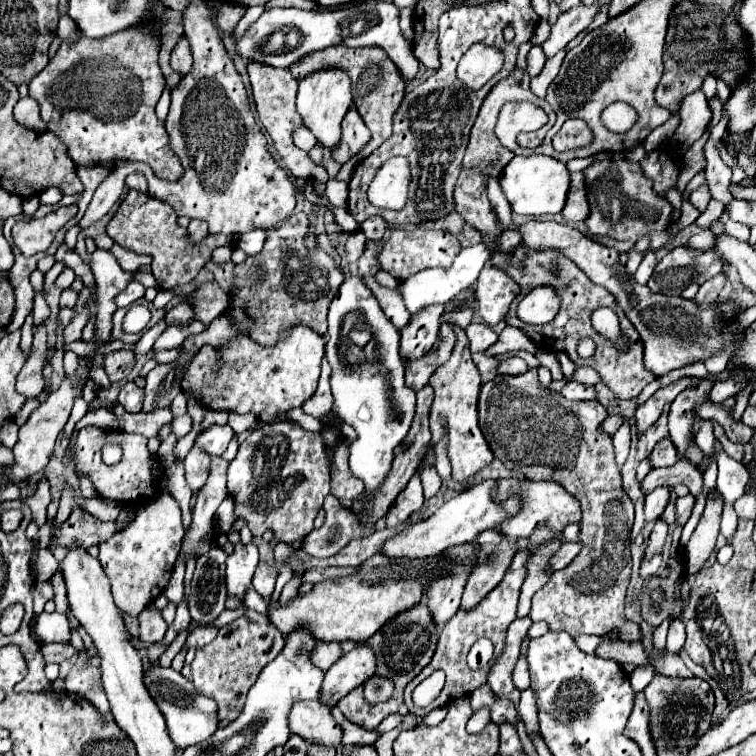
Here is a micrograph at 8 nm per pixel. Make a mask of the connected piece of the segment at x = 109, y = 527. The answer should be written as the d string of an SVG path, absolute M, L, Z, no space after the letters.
M75 507L67 519L67 523L61 525L59 529L59 543L61 547L69 547L69 545L83 545L83 549L89 549L91 545L99 545L101 541L105 541L105 537L109 539L113 533L117 531L115 523L103 523L99 519L95 519L93 515L85 513L83 509Z

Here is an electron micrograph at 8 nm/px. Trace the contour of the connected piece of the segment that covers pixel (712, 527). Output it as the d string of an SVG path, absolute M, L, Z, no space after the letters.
M709 499L705 511L687 543L687 573L695 573L703 567L707 557L715 549L715 539L719 535L719 521L721 521L721 499Z

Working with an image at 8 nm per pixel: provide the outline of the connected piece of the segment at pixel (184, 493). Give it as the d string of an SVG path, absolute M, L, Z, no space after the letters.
M173 463L167 469L167 485L169 485L169 493L177 499L179 507L183 511L183 525L185 525L185 533L187 533L189 525L191 525L191 505L189 505L189 499L191 499L193 491L185 483L183 463Z

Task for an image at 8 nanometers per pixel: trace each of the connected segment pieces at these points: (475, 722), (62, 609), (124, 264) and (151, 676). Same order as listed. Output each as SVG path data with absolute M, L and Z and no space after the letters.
M487 707L481 709L481 711L475 711L473 717L471 717L469 723L467 723L467 731L469 731L469 733L479 733L489 721L491 721L491 711L489 711Z
M60 569L51 577L51 585L53 585L53 589L55 589L57 611L59 611L59 613L67 613L67 607L69 607L69 601L67 601L67 587L65 587L63 573L61 573Z
M113 245L111 249L109 249L111 253L113 253L113 257L117 259L117 263L121 265L121 269L125 269L125 271L139 271L141 267L147 267L147 265L151 265L151 257L149 255L139 255L139 253L133 253L133 251L129 251L129 249L123 249L123 247L119 247L119 245Z
M145 663L145 683L167 721L167 729L169 729L173 743L179 749L187 749L189 745L199 745L201 741L209 739L217 731L217 727L219 727L217 703L213 699L197 693L193 689L193 683L189 679L185 679L181 673L177 673L171 667L169 669L163 669L163 667L149 669L149 665Z

